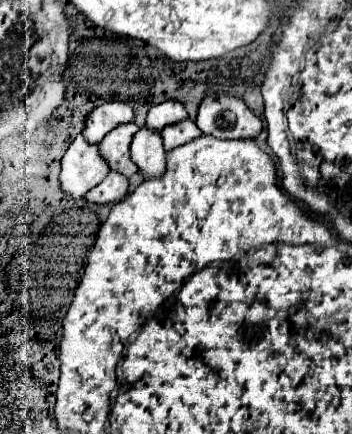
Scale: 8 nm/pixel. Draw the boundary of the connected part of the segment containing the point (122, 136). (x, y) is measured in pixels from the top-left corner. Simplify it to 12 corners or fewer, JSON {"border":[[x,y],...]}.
{"border":[[136,123],[116,127],[100,141],[112,171],[132,177],[130,143]]}

